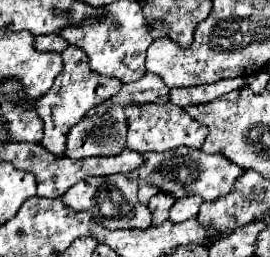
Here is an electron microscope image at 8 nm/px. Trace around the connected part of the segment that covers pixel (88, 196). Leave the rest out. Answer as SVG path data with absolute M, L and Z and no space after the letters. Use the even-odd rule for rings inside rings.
M113 174L113 176L93 176L93 178L83 178L81 182L77 182L73 188L69 188L61 200L73 208L73 210L85 210L91 212L93 218L97 222L101 222L101 226L109 228L109 230L117 230L117 228L137 228L137 230L147 230L153 222L153 216L149 214L149 206L139 202L137 198L137 190L139 184L131 182L127 176L123 174Z

